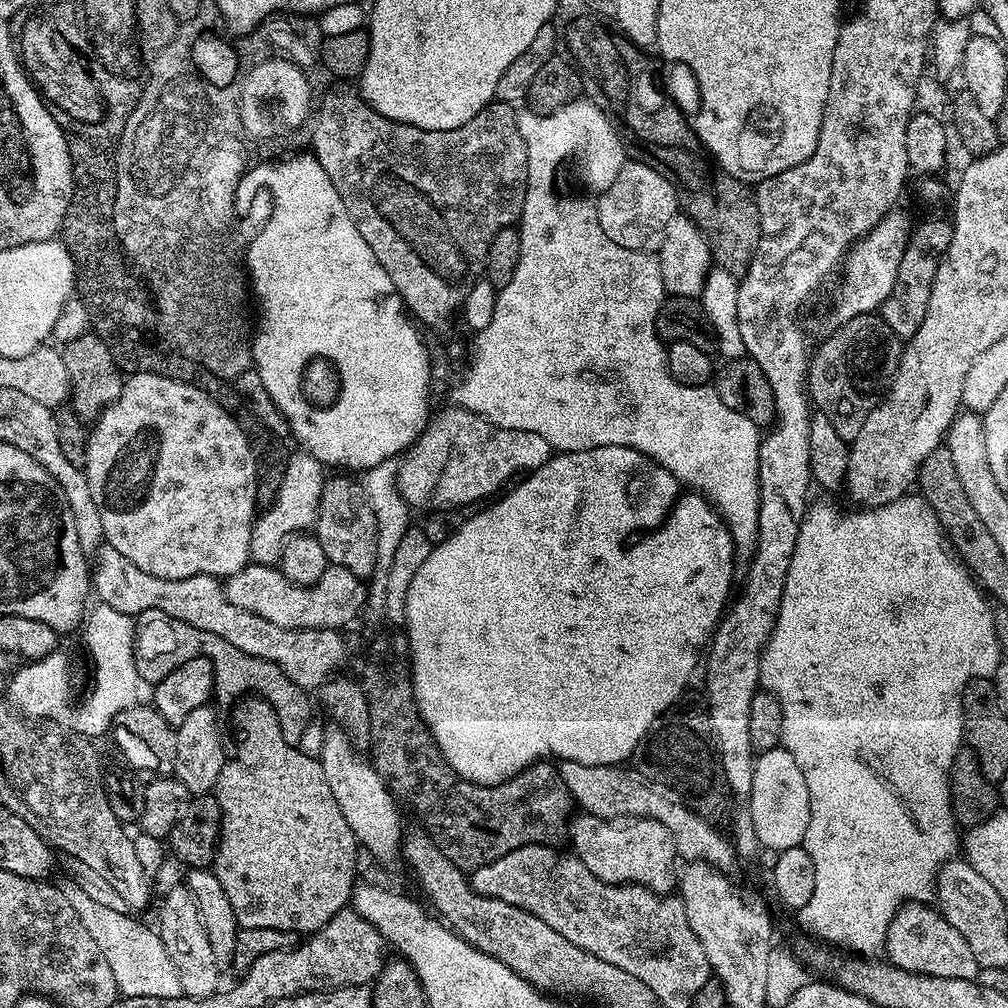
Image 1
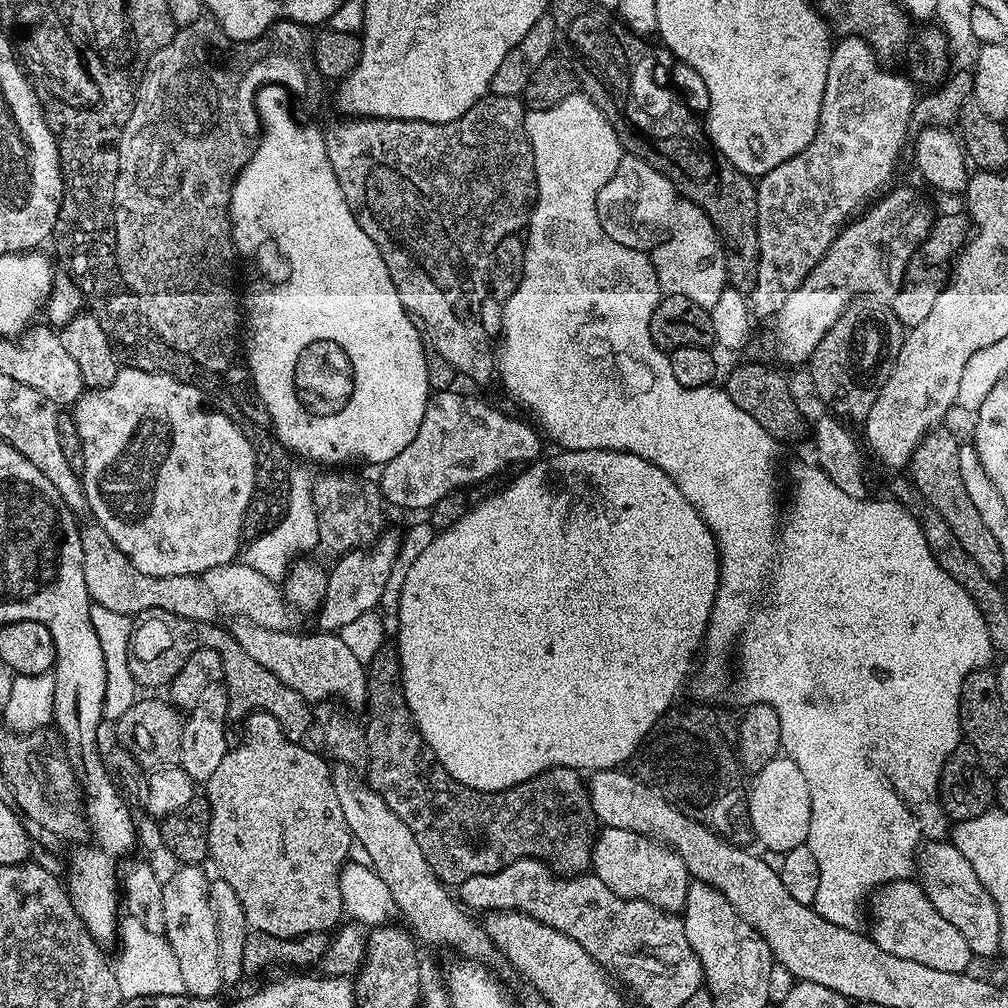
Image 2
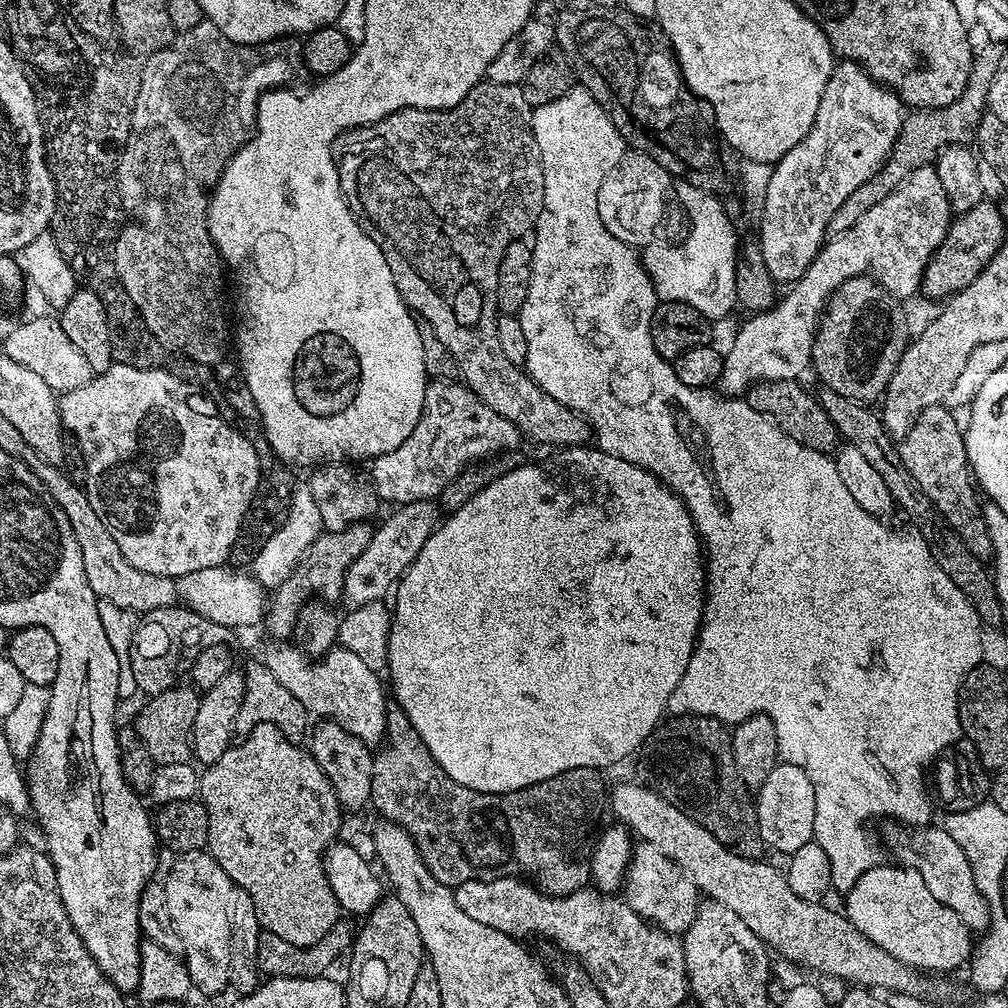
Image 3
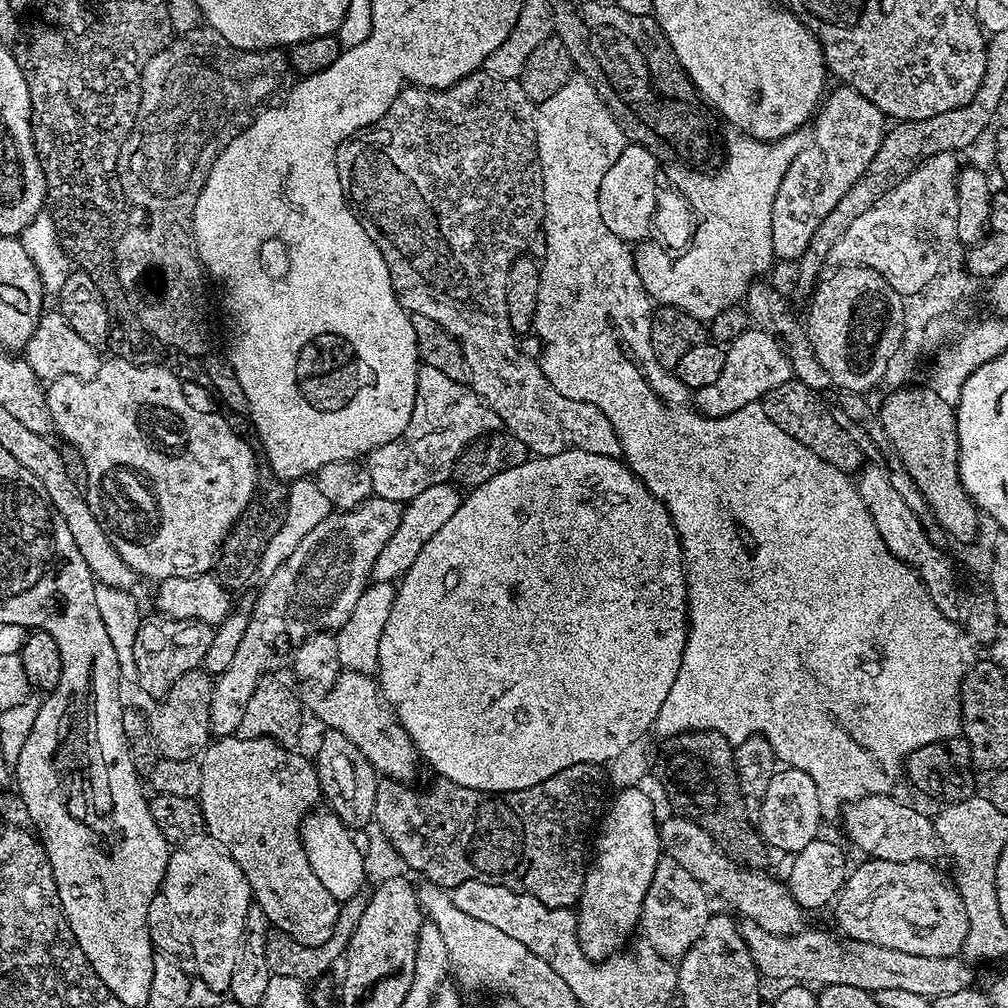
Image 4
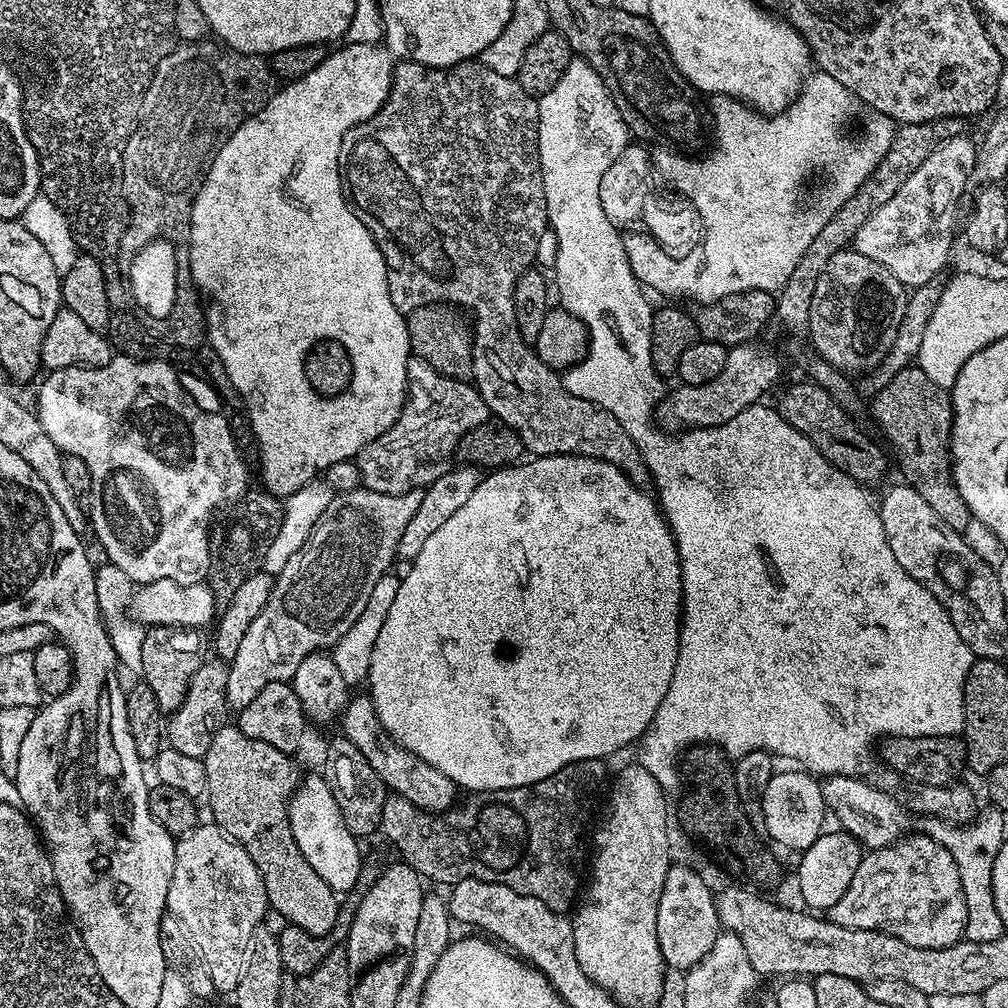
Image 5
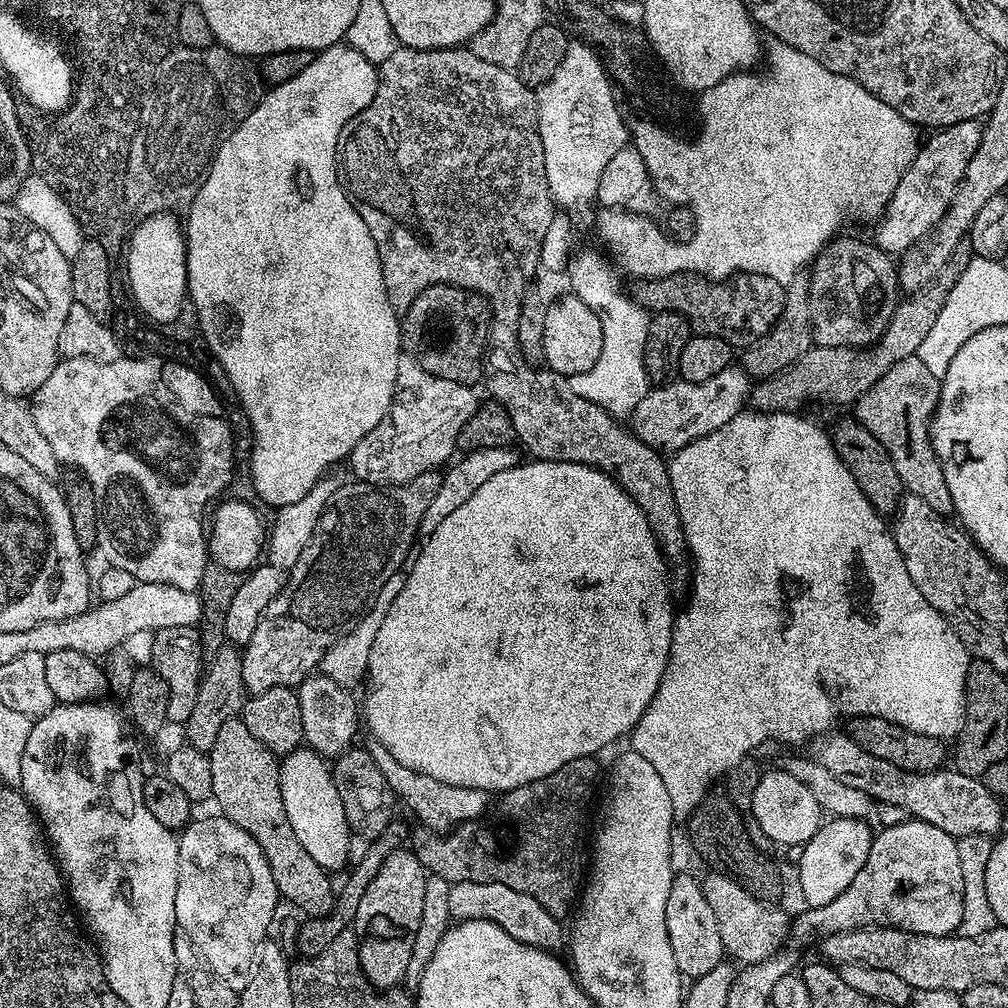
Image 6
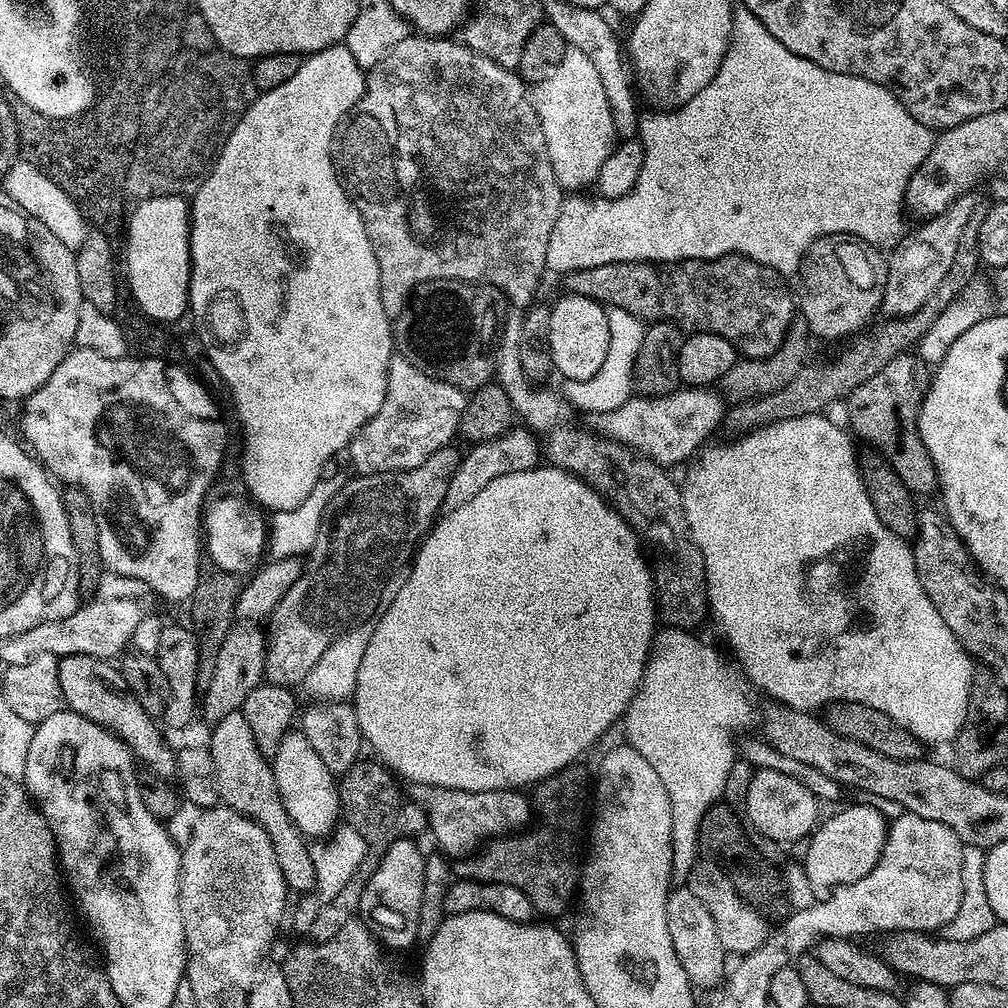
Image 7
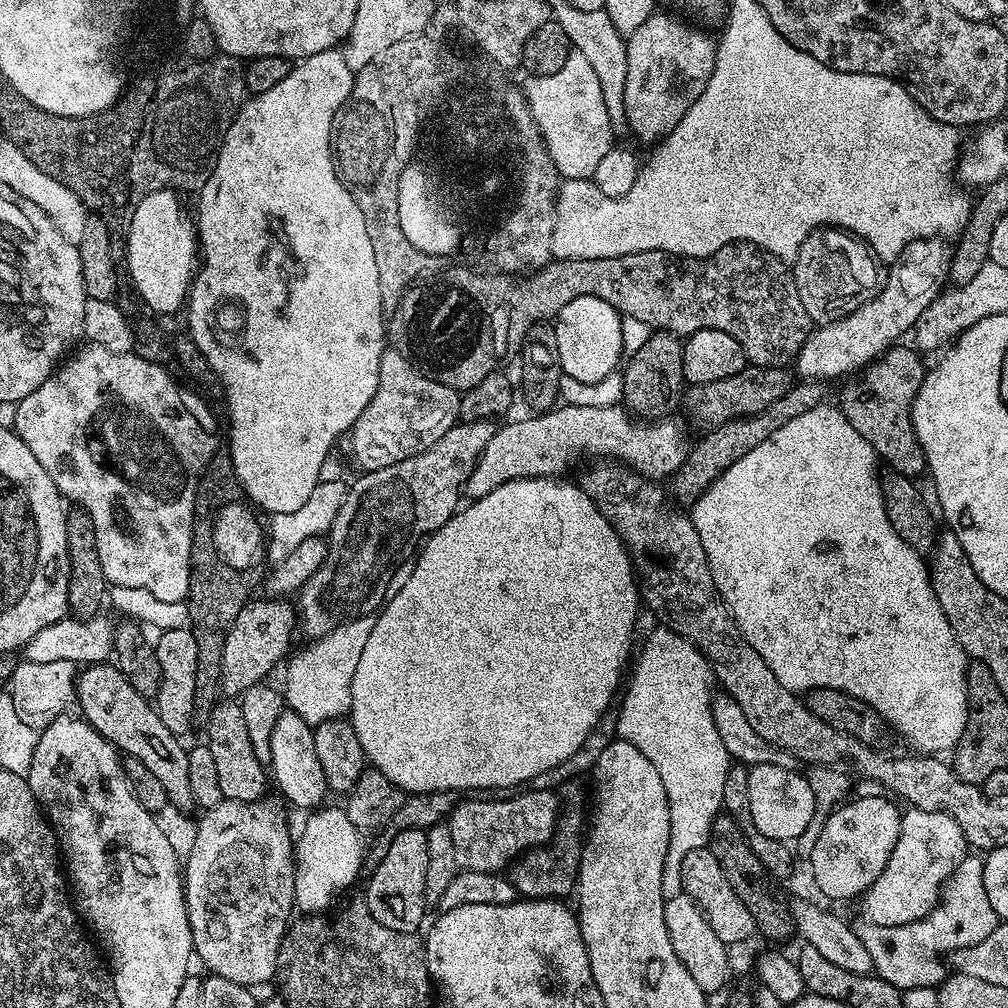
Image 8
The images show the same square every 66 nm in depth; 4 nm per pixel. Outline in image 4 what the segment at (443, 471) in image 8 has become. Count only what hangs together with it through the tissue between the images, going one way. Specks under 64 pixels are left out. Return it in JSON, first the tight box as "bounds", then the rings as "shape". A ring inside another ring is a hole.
{"bounds":[210,494,403,737],"shape":[[[375,494],[363,500],[356,508],[329,511],[322,518],[322,522],[318,522],[318,526],[314,526],[314,530],[310,530],[310,534],[306,534],[302,542],[298,542],[298,550],[294,550],[294,554],[290,554],[290,558],[286,558],[286,562],[278,566],[274,574],[266,577],[256,605],[250,608],[246,634],[242,634],[242,642],[238,646],[238,654],[234,654],[234,662],[230,662],[224,673],[214,680],[210,702],[213,737],[230,736],[239,729],[236,727],[249,711],[256,685],[262,678],[275,673],[272,672],[275,668],[291,661],[294,646],[299,646],[307,636],[316,632],[335,633],[348,621],[350,614],[354,614],[354,606],[358,606],[358,602],[365,599],[374,562],[378,554],[382,554],[382,546],[390,542],[390,534],[398,530],[398,522],[403,513],[401,501],[387,500]]]}

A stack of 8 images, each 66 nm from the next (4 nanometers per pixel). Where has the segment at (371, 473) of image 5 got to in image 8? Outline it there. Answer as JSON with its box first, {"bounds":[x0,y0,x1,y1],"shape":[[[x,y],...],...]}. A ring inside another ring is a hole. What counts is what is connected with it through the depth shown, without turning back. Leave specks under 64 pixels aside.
{"bounds":[350,347,461,470],"shape":[[[389,347],[380,359],[374,398],[370,398],[370,406],[362,410],[350,433],[352,452],[361,469],[382,470],[382,466],[394,466],[394,462],[402,462],[434,446],[460,420],[460,398],[461,393],[426,378],[396,348]]]}

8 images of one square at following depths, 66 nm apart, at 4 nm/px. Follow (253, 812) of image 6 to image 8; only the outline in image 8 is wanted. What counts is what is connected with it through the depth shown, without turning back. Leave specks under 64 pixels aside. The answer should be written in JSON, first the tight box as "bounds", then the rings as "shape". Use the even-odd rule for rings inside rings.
{"bounds":[206,698,270,802],"shape":[[[232,698],[225,699],[213,707],[208,720],[206,731],[208,737],[206,743],[210,754],[214,754],[214,763],[218,769],[218,786],[222,786],[222,794],[225,800],[237,800],[238,802],[250,802],[259,800],[270,788],[270,776],[266,771],[266,765],[258,762],[254,754],[254,746],[250,746],[250,720],[244,717],[242,709],[236,705]]]}

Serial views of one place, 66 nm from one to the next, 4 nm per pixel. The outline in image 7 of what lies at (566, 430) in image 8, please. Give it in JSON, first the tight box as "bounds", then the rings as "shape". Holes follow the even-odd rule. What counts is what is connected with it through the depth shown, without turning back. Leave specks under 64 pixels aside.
{"bounds":[444,386,725,512],"shape":[[[681,386],[665,396],[633,395],[632,399],[618,406],[618,410],[599,413],[595,417],[594,428],[600,435],[641,452],[656,464],[683,465],[691,461],[698,450],[703,449],[715,437],[712,435],[715,434],[716,427],[719,429],[723,425],[725,411],[725,397],[715,387]],[[523,426],[513,427],[512,431],[493,440],[472,444],[469,449],[468,453],[465,451],[461,455],[460,465],[456,467],[454,478],[450,480],[450,487],[446,490],[444,512],[453,512],[458,510],[458,506],[470,502],[470,498],[474,498],[474,494],[478,494],[478,490],[482,490],[482,486],[490,486],[490,482],[494,478],[502,478],[502,474],[525,472],[537,467],[542,460],[541,441]]]}

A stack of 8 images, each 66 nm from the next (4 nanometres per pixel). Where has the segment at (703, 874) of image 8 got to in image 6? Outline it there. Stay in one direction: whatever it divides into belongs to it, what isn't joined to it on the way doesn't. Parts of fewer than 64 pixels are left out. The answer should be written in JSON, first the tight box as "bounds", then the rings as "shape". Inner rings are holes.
{"bounds":[702,870,790,965],"shape":[[[712,870],[707,874],[709,876],[703,877],[702,880],[706,902],[710,902],[710,910],[714,910],[724,951],[729,957],[733,956],[733,961],[740,960],[741,965],[762,962],[785,947],[790,936],[790,916],[787,916],[780,906],[763,904],[760,900],[755,900],[725,872]]]}

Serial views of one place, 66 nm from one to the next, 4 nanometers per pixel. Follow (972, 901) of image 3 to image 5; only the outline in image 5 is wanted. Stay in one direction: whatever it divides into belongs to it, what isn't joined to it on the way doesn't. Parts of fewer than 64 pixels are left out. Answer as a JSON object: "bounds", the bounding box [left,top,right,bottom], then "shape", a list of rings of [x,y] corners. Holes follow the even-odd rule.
{"bounds":[819,775,909,849],"shape":[[[855,775],[851,776],[826,776],[823,777],[822,783],[819,785],[820,793],[824,799],[825,809],[837,820],[839,827],[843,831],[849,832],[852,837],[858,841],[865,849],[885,848],[891,844],[895,844],[909,831],[908,819],[909,813],[902,807],[901,801],[895,796],[891,796],[888,792],[878,790],[867,779],[856,780]]]}

